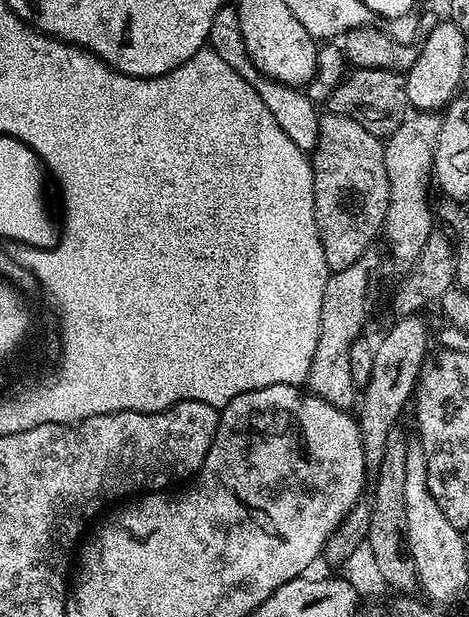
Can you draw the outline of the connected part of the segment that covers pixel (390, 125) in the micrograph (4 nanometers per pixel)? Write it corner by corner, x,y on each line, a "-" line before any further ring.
354,68
341,84
333,88
327,105
332,112
355,119
355,123
367,127
371,135
382,139
388,139
403,124
411,109
405,74
382,69

